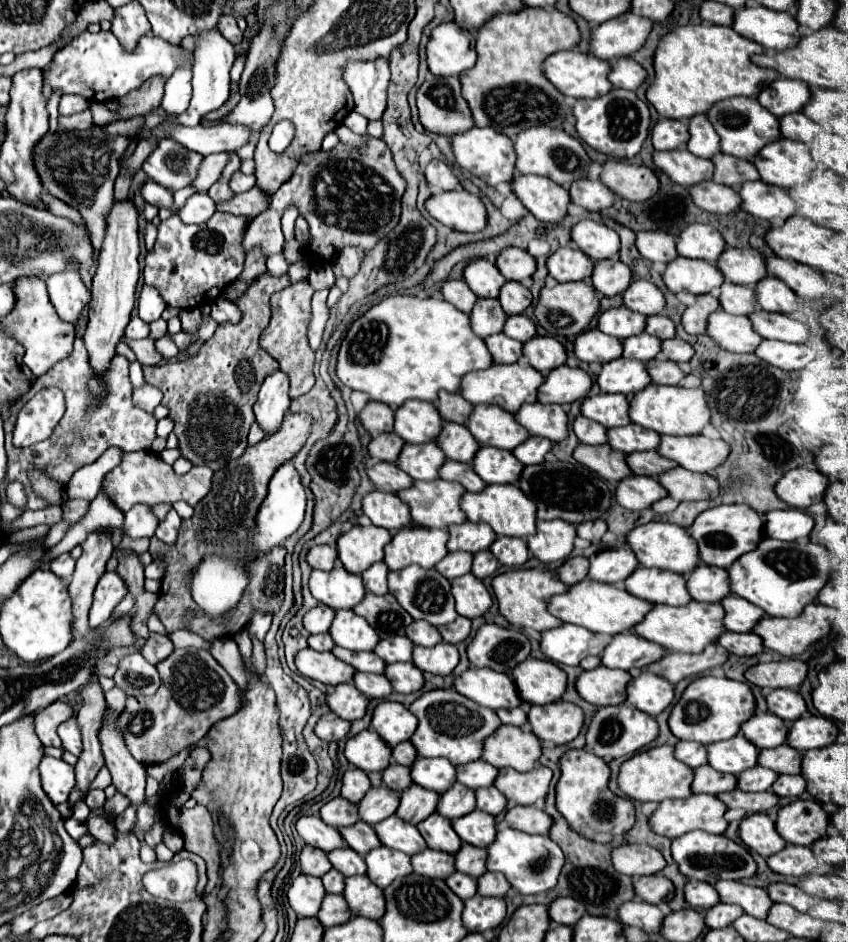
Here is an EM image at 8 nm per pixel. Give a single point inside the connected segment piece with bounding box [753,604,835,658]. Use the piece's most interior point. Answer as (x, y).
(787, 636)

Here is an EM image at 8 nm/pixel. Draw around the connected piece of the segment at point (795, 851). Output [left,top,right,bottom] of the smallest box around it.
[767,844,817,876]

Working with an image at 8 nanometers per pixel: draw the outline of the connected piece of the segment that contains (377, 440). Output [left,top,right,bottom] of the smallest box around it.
[367,432,405,462]

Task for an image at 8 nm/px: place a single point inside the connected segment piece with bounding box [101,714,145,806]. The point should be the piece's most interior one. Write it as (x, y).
(128, 775)

